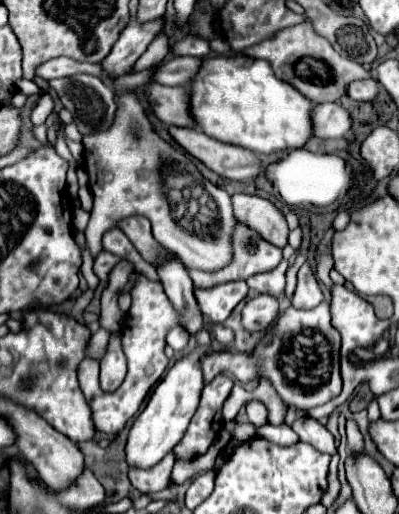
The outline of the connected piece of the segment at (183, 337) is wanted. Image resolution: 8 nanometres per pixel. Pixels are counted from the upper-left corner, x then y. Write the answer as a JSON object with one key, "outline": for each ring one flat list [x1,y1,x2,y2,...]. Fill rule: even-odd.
{"outline":[[176,327,169,331,166,342,175,351,182,351,188,344,190,335,182,327]]}

